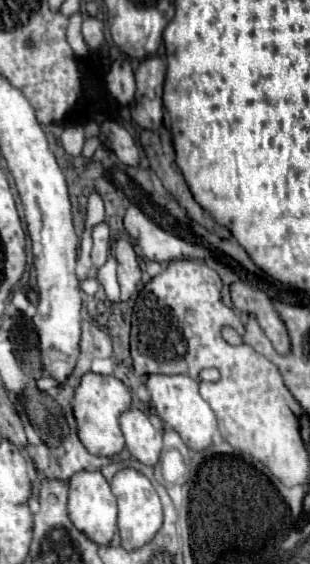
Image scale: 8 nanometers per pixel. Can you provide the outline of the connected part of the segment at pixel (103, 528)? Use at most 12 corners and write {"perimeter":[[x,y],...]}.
{"perimeter":[[99,470],[71,476],[69,518],[99,546],[117,530],[117,502]]}

